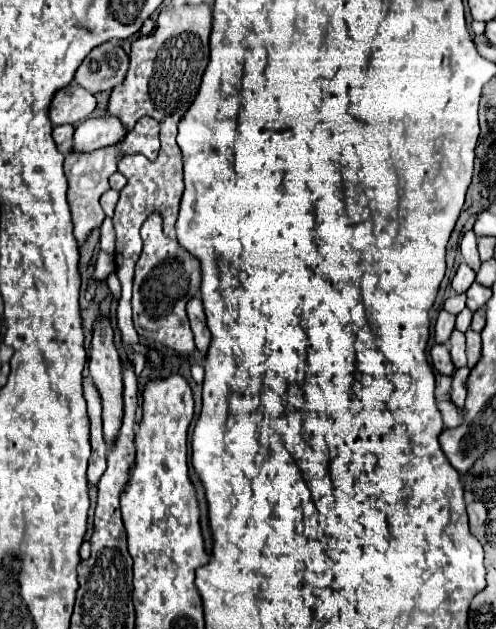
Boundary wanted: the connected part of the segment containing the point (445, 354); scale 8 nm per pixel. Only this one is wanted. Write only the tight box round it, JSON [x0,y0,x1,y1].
[431,344,455,376]

